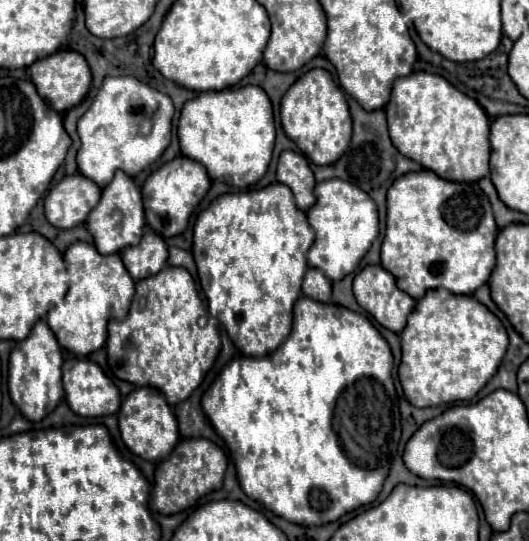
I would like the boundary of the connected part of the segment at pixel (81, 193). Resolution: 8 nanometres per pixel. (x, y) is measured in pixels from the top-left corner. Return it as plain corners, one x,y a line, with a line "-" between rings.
81,174
65,176
45,198
45,218
55,228
75,228
97,206
97,198
101,198
101,190
89,178

